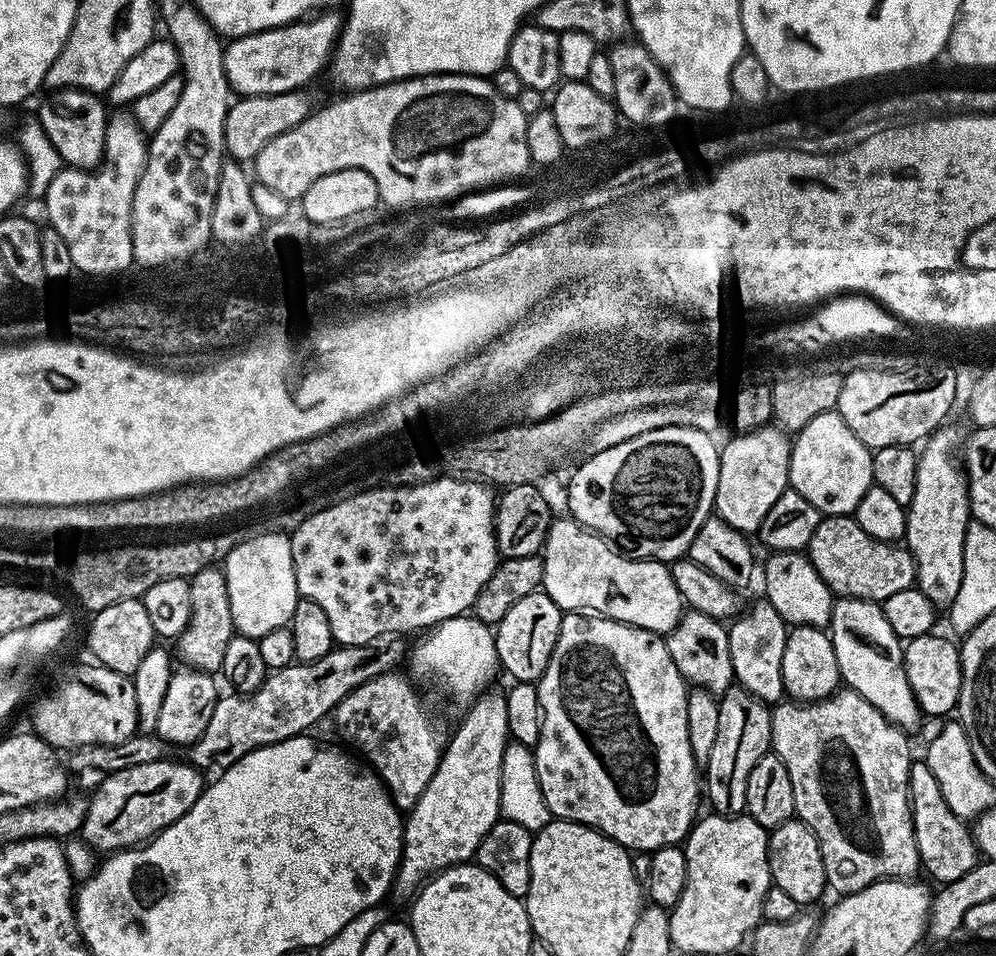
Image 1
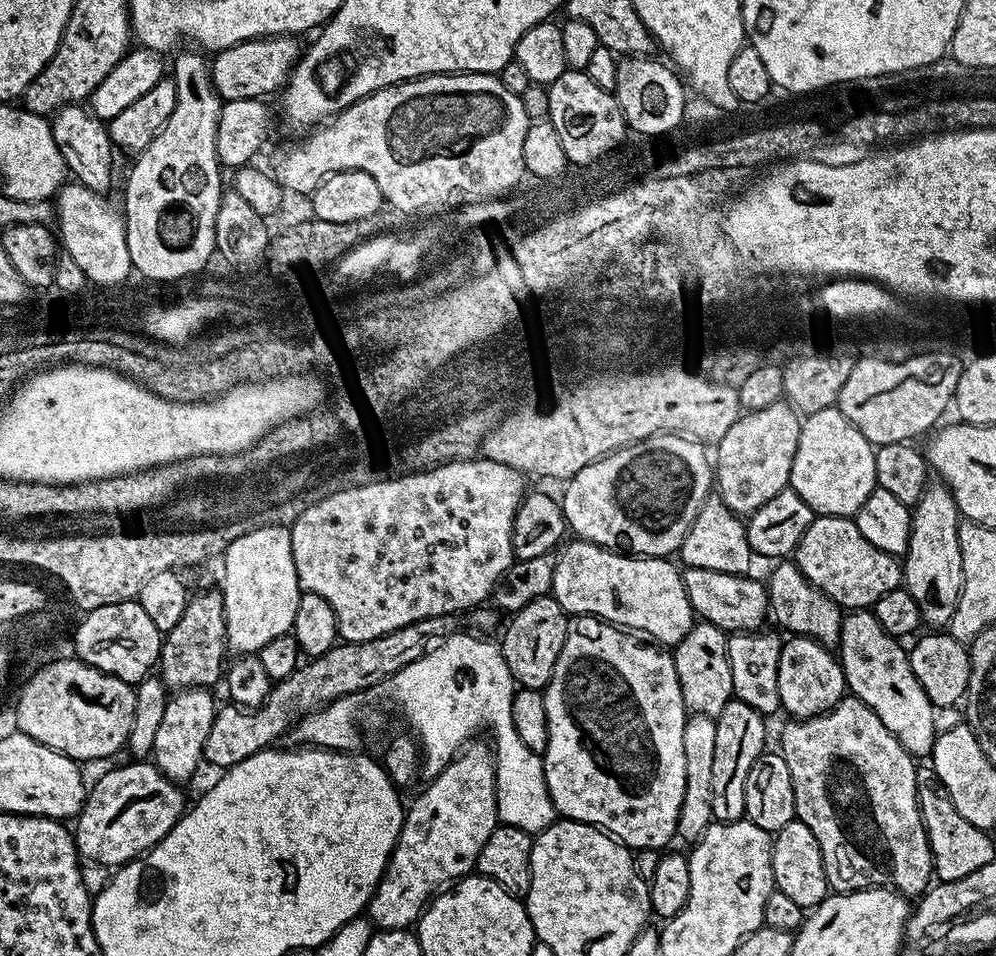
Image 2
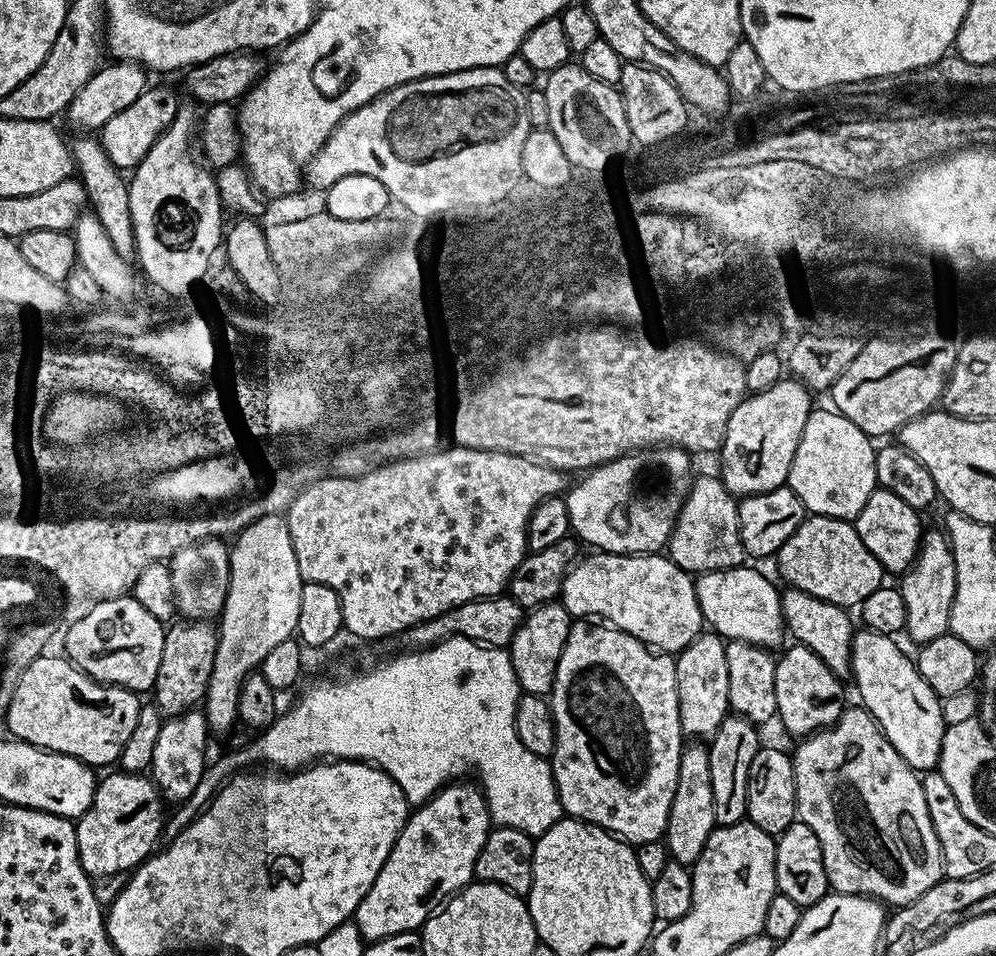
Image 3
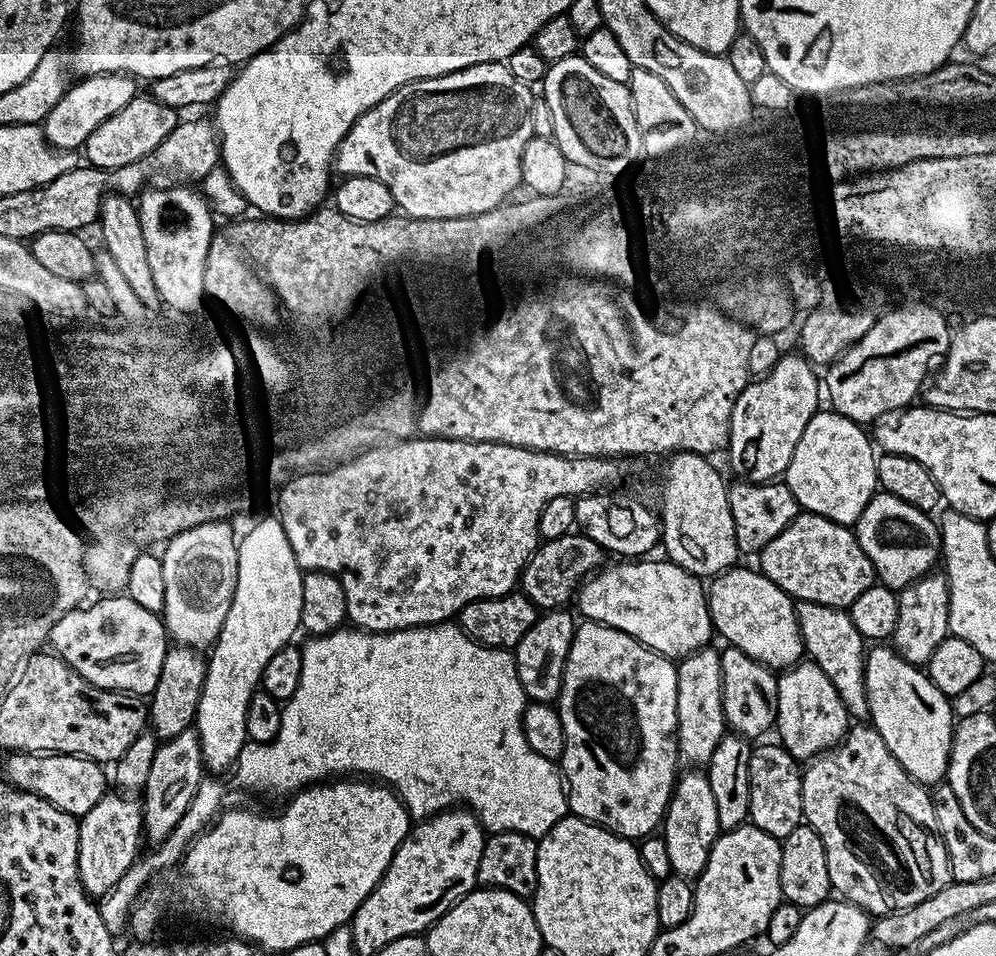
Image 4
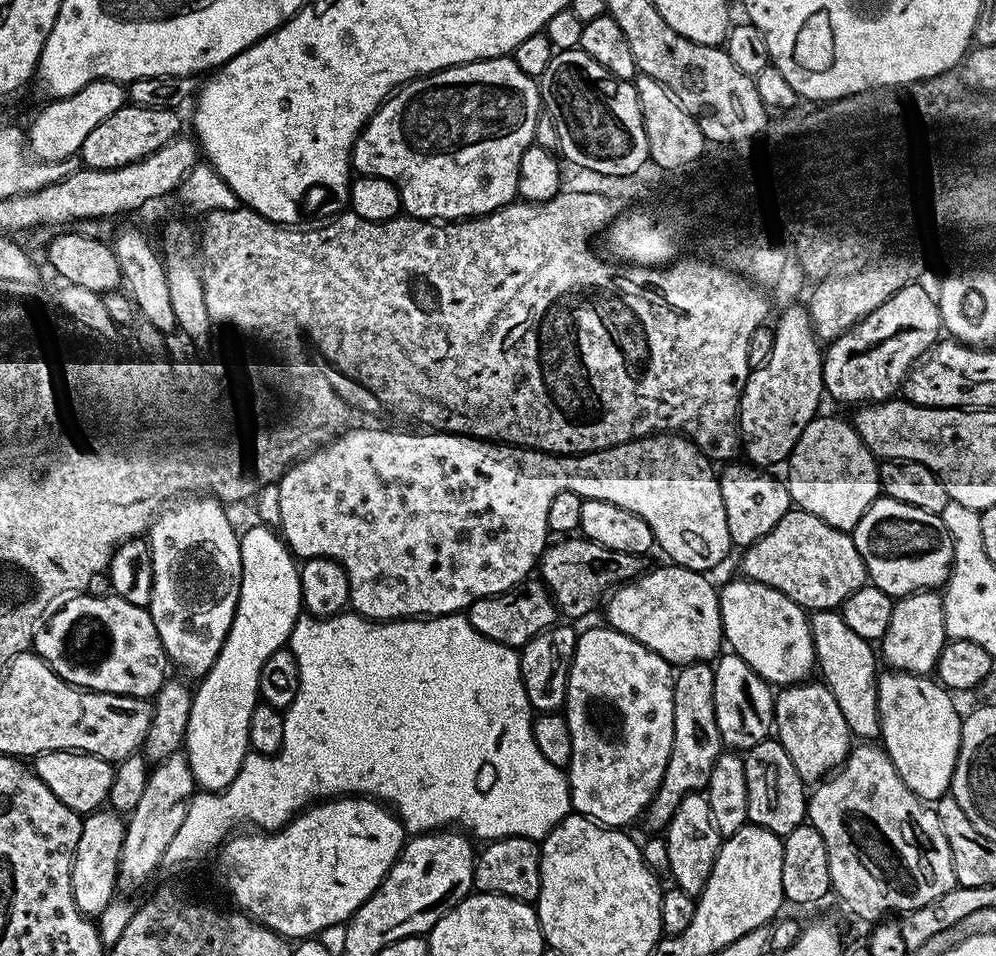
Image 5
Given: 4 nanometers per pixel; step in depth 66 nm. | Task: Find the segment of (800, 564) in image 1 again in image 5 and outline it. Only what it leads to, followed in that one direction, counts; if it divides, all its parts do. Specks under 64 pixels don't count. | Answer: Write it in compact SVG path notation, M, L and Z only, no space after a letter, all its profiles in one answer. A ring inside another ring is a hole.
M816 610L811 613L808 621L812 631L812 641L816 651L816 668L821 672L822 682L838 698L838 707L842 709L842 718L846 718L848 728L853 737L864 742L872 742L880 736L880 697L878 695L878 671L876 672L876 660L878 664L878 652L869 641L858 638L850 626L842 618L839 610Z

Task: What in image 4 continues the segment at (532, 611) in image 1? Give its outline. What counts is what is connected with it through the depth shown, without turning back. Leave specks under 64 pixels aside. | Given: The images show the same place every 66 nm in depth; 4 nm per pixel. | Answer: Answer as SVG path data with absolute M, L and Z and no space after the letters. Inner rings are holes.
M548 610L543 614L537 615L534 626L530 626L530 630L526 630L526 634L522 634L522 638L515 646L514 655L518 678L522 682L524 695L529 701L538 704L551 704L559 701L560 691L562 690L562 678L566 670L566 658L570 654L570 646L576 633L576 626L577 621L575 619L572 620L568 610Z

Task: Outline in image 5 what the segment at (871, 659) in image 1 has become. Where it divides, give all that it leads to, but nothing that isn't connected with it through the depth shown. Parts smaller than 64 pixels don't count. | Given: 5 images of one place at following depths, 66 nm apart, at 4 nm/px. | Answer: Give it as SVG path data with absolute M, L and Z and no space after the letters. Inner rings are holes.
M896 672L888 675L892 676L881 675L878 680L882 747L894 762L902 782L910 786L912 793L925 802L935 802L941 796L949 795L952 786L952 775L960 753L961 713L956 713L956 704L951 700L953 697L949 689L941 686L935 679L911 672Z

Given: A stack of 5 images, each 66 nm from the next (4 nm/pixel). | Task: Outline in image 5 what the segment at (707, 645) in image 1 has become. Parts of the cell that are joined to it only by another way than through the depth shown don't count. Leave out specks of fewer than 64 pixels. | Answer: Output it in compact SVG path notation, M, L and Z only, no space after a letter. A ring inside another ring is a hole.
M685 664L675 673L672 689L674 690L674 742L670 750L670 762L666 766L666 774L654 798L648 803L642 817L652 834L665 831L674 818L674 810L691 792L703 793L710 782L710 770L714 770L714 762L720 757L722 745L718 734L718 722L714 718L714 674L713 665Z

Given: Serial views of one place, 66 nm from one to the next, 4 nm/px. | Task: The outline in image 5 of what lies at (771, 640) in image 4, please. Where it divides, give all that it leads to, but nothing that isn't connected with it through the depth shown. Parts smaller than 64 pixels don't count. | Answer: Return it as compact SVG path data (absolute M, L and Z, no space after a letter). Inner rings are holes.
M747 578L739 579L732 580L725 588L719 589L720 613L727 647L735 655L743 658L763 680L773 686L787 686L807 681L811 677L808 675L816 668L816 651L812 641L812 631L808 625L809 613L790 598L786 598L786 594L762 582L754 582Z

